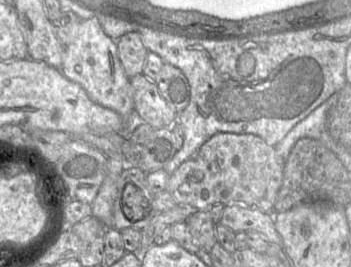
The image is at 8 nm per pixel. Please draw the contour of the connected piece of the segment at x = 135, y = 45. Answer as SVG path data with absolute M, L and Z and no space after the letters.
M129 32L116 40L119 60L128 77L142 74L148 50L136 32Z

